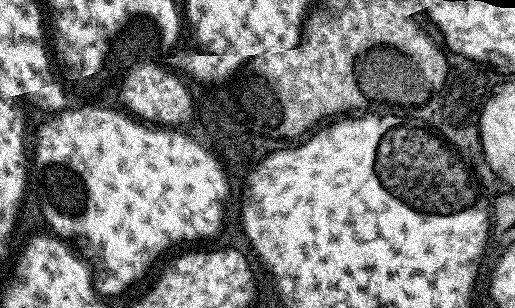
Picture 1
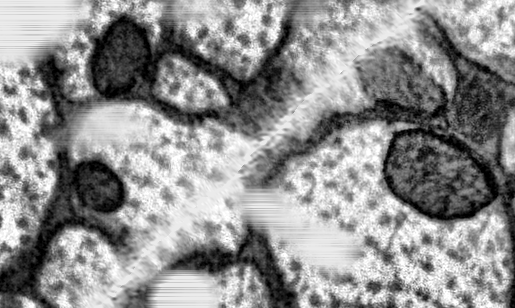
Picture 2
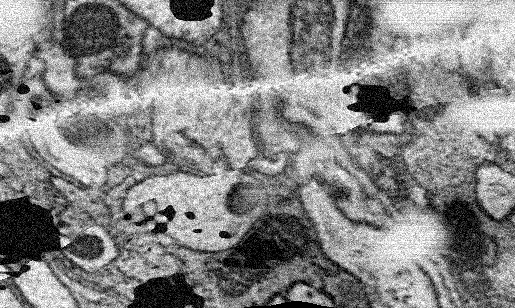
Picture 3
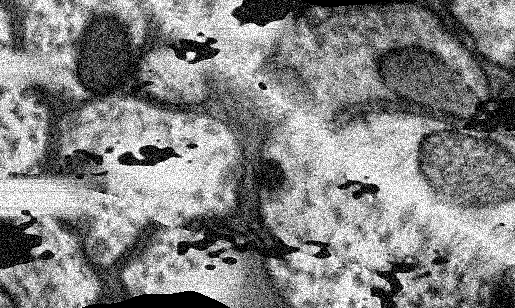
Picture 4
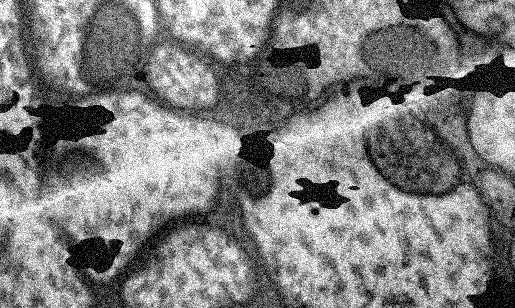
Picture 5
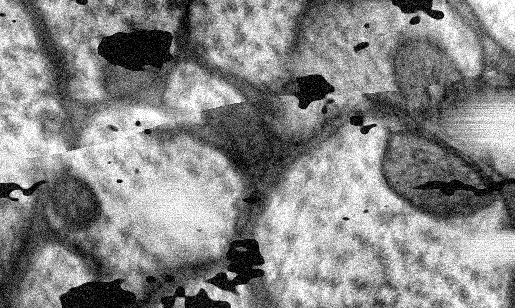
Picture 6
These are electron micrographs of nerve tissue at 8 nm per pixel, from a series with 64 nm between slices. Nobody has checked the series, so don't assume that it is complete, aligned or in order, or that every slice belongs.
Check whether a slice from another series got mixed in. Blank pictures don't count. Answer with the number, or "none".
3

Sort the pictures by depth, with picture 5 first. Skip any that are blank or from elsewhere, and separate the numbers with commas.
5, 4, 1, 2, 6

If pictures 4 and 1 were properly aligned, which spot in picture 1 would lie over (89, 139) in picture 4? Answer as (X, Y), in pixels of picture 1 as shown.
(63, 141)

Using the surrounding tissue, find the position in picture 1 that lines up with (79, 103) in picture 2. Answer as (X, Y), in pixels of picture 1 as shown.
(51, 116)

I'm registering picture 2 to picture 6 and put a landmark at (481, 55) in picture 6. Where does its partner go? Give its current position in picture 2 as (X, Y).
(456, 72)

